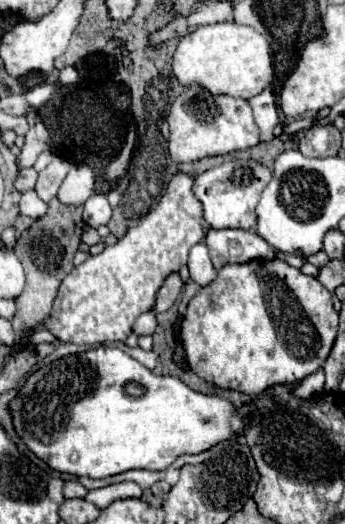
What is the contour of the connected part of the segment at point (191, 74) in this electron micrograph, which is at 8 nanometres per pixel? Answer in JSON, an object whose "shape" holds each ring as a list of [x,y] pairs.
{"shape":[[[236,22],[202,26],[178,42],[178,48],[172,56],[172,72],[182,86],[198,84],[210,94],[226,94],[250,100],[250,96],[256,96],[262,92],[262,88],[272,84],[274,68],[270,42],[254,28],[240,26]]]}

